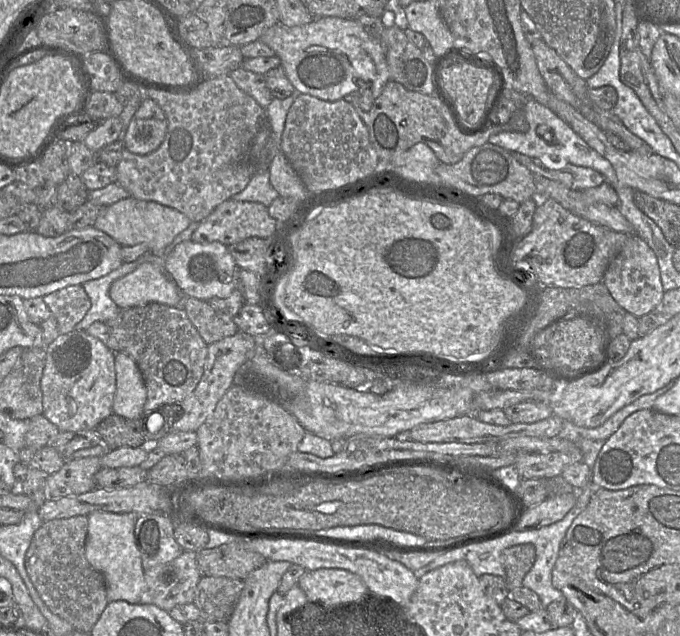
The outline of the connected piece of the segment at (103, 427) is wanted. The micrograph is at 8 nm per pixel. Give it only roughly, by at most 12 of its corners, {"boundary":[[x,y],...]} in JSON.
{"boundary":[[111,414],[95,428],[107,450],[146,441],[141,419]]}

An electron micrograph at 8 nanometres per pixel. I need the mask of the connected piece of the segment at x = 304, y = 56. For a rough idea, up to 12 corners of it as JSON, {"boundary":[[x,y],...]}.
{"boundary":[[357,19],[277,23],[258,40],[297,91],[369,111],[390,80]]}

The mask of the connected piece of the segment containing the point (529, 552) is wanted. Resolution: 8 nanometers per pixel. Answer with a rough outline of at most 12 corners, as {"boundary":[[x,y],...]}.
{"boundary":[[531,543],[501,552],[509,591],[523,586],[536,550]]}

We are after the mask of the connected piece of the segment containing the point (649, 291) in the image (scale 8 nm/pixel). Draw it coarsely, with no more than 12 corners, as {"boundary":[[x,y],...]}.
{"boundary":[[637,235],[602,282],[640,318],[664,296],[658,260]]}

